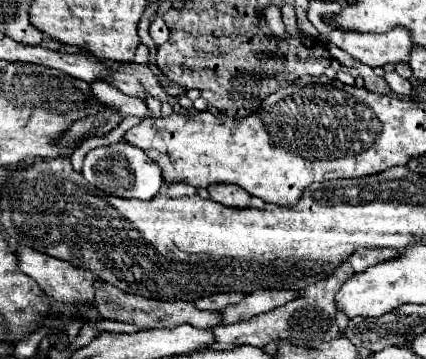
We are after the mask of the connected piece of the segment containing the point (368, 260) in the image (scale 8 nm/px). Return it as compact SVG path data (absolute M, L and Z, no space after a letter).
M361 248L353 256L349 256L347 262L355 268L355 272L365 272L369 266L381 264L385 260L393 260L399 254L401 252L391 250L391 248L383 248L383 250L379 250L379 248Z

